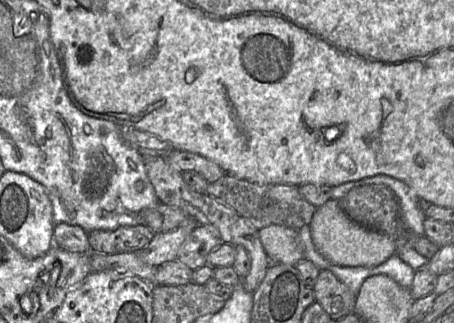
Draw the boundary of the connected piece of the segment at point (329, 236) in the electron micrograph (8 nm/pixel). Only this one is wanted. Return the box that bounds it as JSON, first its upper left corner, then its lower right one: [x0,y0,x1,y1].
[309,199,396,267]

